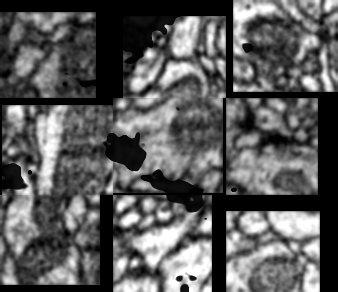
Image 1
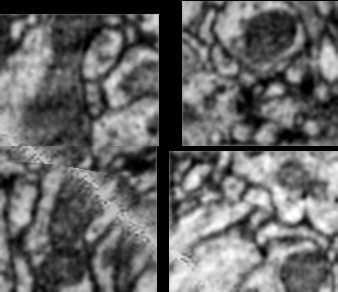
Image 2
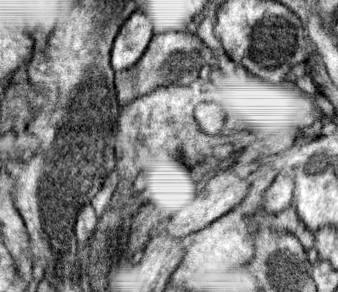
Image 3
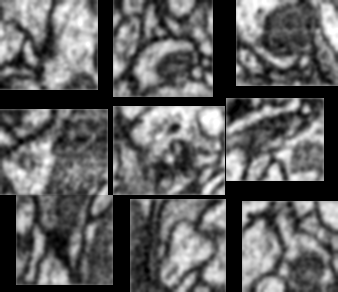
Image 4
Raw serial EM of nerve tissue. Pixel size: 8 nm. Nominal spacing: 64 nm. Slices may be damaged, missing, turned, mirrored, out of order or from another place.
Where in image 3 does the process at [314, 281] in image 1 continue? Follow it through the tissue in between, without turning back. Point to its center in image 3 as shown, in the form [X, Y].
[328, 281]

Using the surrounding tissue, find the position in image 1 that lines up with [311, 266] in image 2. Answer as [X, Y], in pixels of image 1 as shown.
[281, 269]

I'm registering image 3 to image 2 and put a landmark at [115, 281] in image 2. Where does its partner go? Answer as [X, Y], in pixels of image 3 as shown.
[107, 281]

